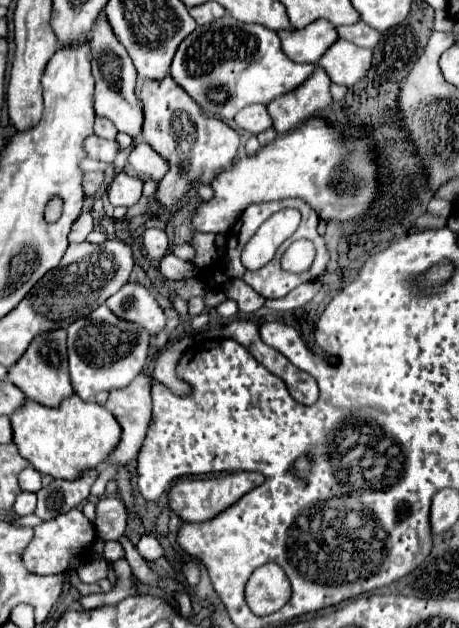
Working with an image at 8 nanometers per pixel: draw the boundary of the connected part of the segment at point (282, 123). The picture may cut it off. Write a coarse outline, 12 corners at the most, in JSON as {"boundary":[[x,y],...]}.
{"boundary":[[321,66],[295,90],[267,104],[285,134],[331,104]]}

